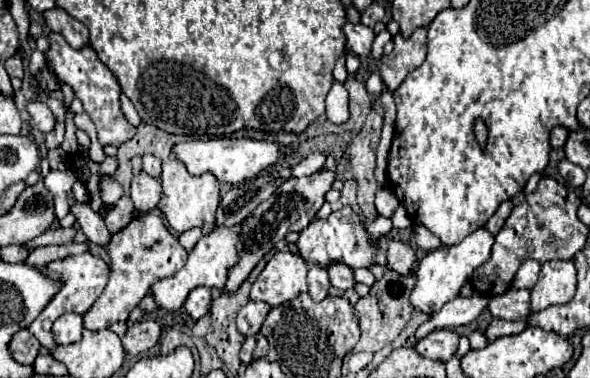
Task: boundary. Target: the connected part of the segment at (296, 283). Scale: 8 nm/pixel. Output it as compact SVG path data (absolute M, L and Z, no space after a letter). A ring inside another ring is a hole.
M276 251L252 285L250 299L264 301L270 307L292 301L308 289L306 273L308 265L298 253Z

